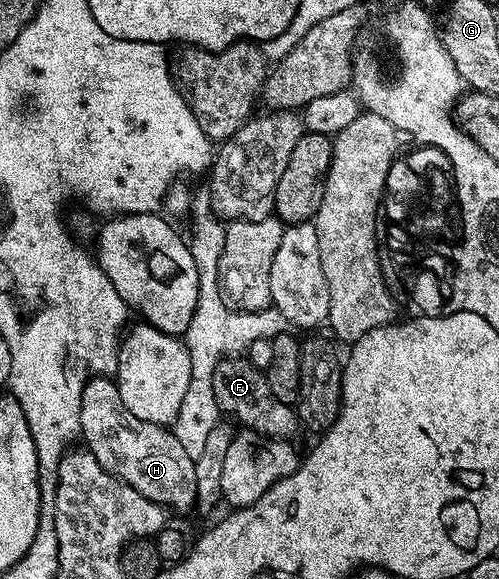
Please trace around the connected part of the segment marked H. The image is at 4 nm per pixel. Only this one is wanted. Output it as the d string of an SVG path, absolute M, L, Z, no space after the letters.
M111 377L91 378L86 384L82 392L80 433L83 445L96 457L98 464L102 464L106 472L130 484L132 492L142 492L146 500L169 511L191 511L195 507L194 459L186 456L186 448L178 444L169 427L130 416Z

